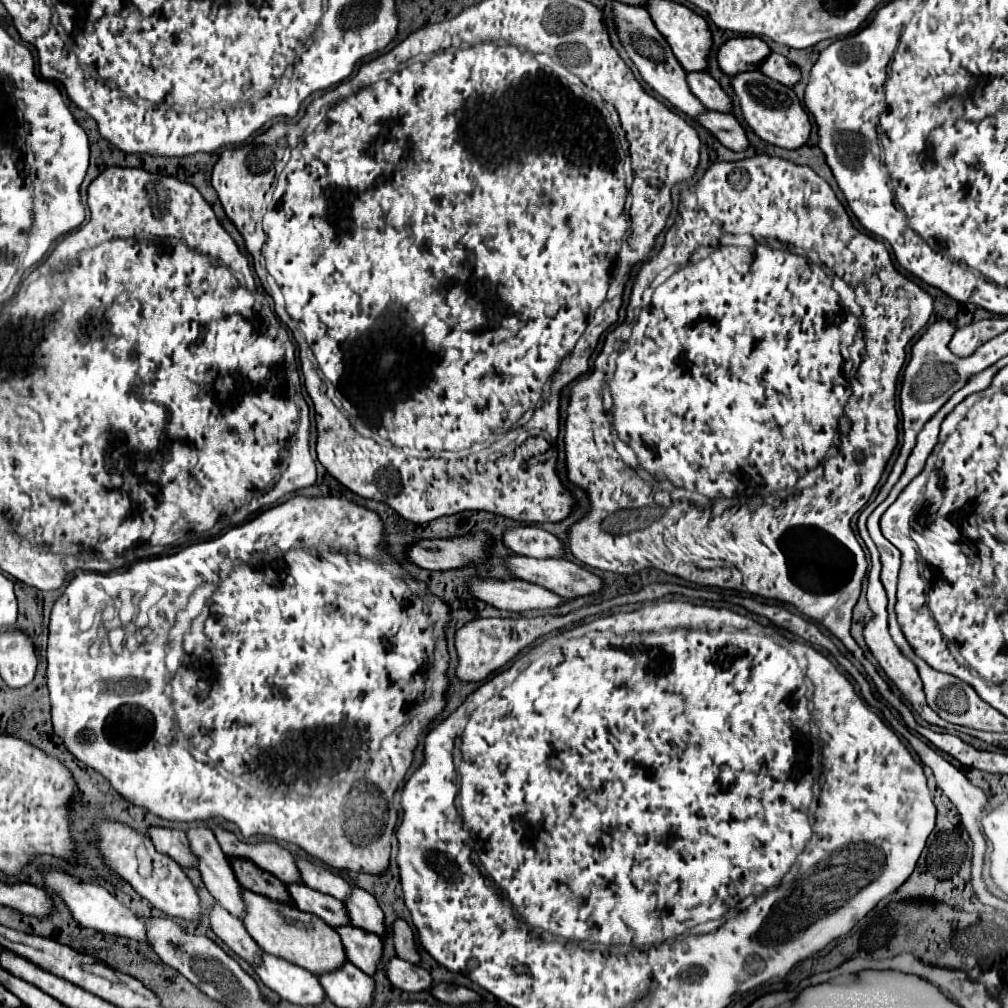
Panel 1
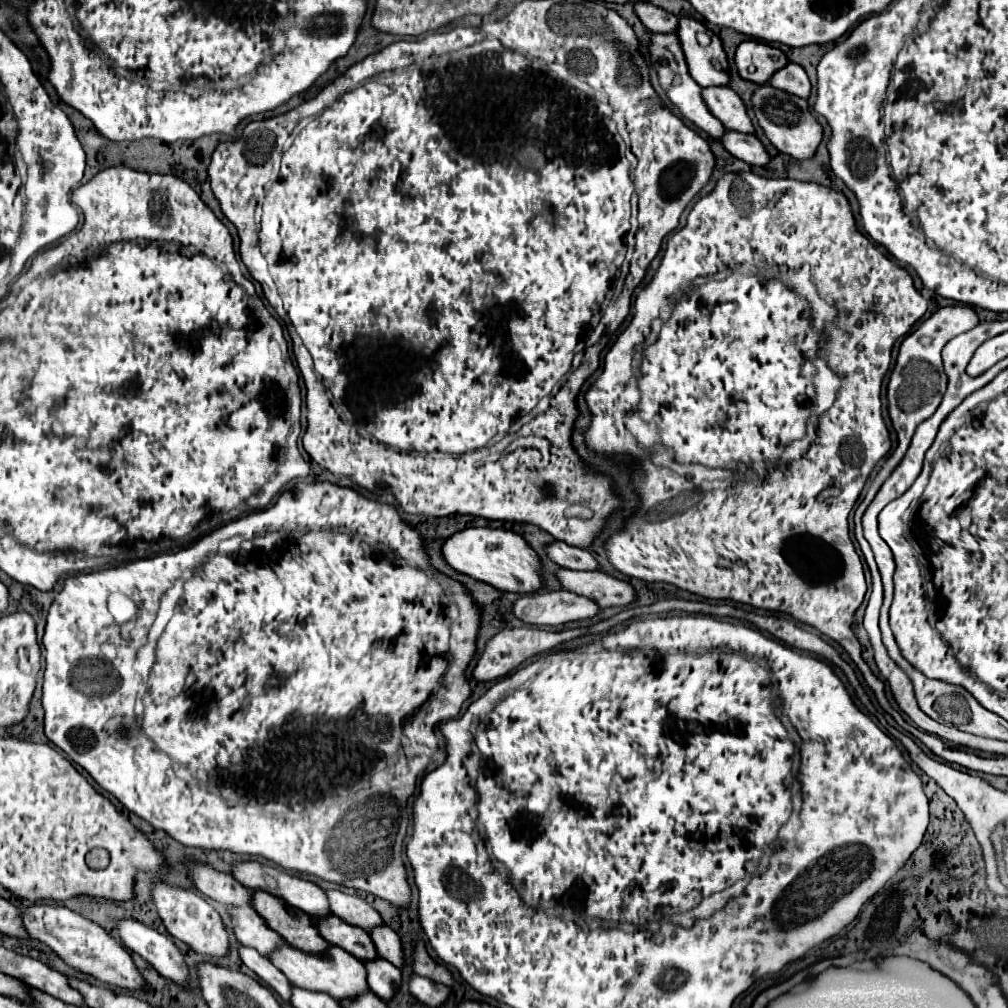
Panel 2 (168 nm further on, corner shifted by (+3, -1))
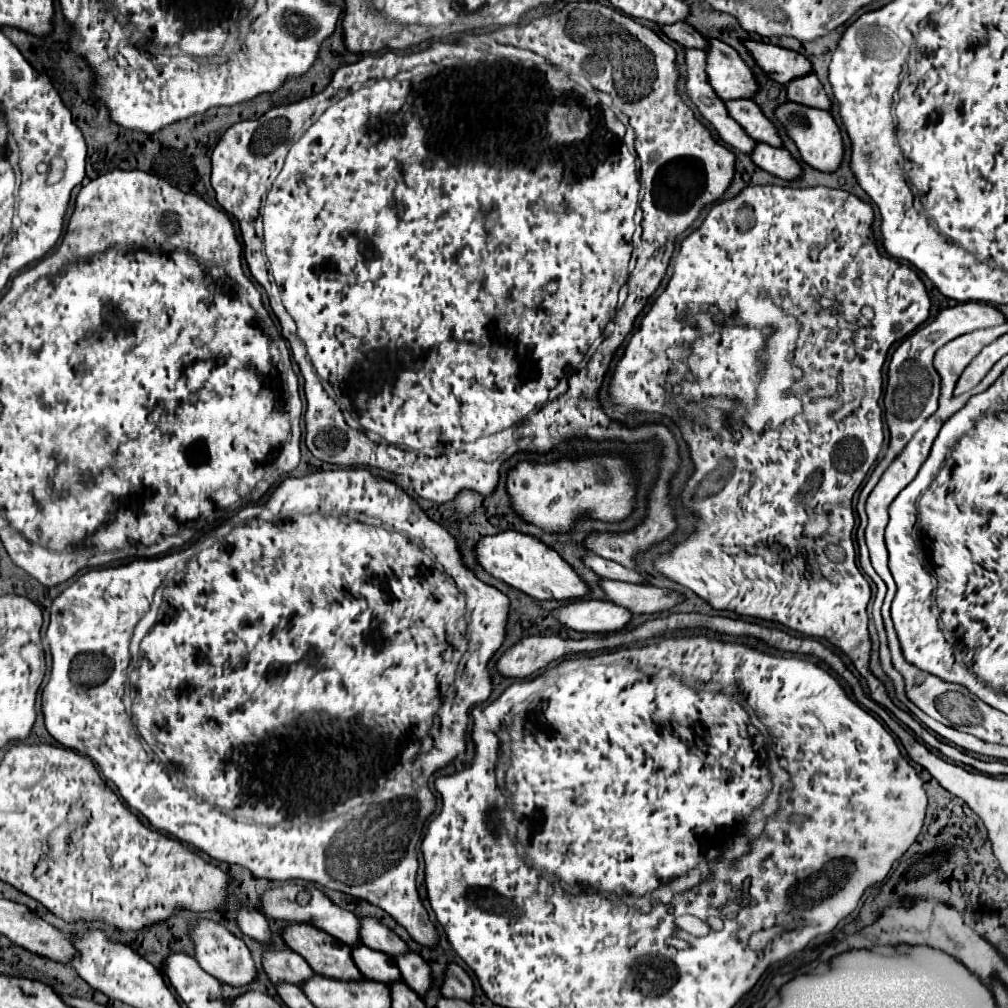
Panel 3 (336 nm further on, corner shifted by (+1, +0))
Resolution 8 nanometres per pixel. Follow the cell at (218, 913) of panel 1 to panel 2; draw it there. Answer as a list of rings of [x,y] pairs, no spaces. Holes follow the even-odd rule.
[[[239,944],[237,946],[237,952],[243,960],[243,964],[253,970],[267,986],[271,986],[283,1000],[289,1000],[291,996],[291,984],[287,980],[287,976],[281,974],[281,970],[277,970],[265,956],[261,956],[257,950],[249,948],[249,946],[243,946]]]

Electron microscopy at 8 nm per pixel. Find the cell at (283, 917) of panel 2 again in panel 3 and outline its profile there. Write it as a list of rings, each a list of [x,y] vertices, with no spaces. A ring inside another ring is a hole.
[[[291,923],[283,931],[283,939],[287,947],[299,953],[321,977],[339,981],[357,981],[363,977],[351,957],[351,947],[329,937],[329,933],[321,933],[309,925]]]

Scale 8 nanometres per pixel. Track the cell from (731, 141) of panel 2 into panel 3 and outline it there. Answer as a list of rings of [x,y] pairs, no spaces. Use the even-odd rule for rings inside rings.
[[[757,143],[751,159],[763,171],[779,179],[785,179],[785,181],[795,181],[795,179],[801,179],[803,175],[803,167],[797,163],[797,159],[787,149],[777,149],[777,147]]]

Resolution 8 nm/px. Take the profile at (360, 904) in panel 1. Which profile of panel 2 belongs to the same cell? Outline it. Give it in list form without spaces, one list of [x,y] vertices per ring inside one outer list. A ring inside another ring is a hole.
[[[377,926],[369,932],[377,954],[381,958],[387,958],[391,964],[401,966],[403,964],[403,952],[401,952],[401,940],[389,926]]]

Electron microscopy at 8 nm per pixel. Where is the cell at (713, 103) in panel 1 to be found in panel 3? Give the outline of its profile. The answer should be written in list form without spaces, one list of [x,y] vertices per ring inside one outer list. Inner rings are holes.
[[[737,99],[725,103],[729,115],[741,123],[741,127],[759,143],[767,143],[771,147],[783,147],[783,141],[775,129],[775,125],[761,113],[759,105],[753,99]]]

